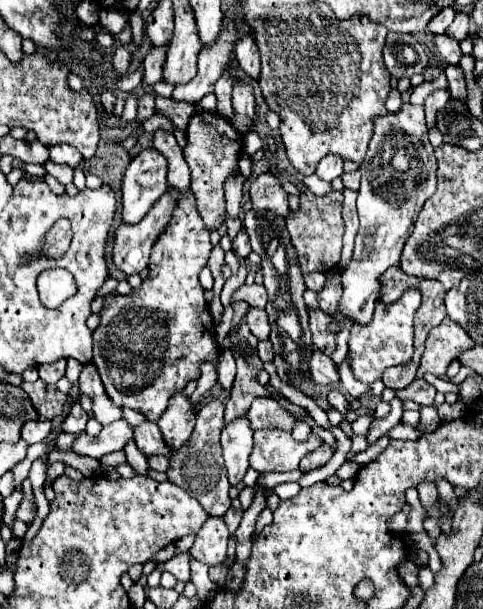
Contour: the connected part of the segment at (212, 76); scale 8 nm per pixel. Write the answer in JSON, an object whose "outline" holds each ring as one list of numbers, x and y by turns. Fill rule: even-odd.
{"outline":[[224,19,222,35,216,39,216,43,206,45,198,55,196,77,188,85,178,85,172,93,172,99,196,105,202,101,204,95,214,93,214,83,218,81,218,77,222,75,222,71,228,63,234,39,236,39,236,31,234,31,232,21]]}

